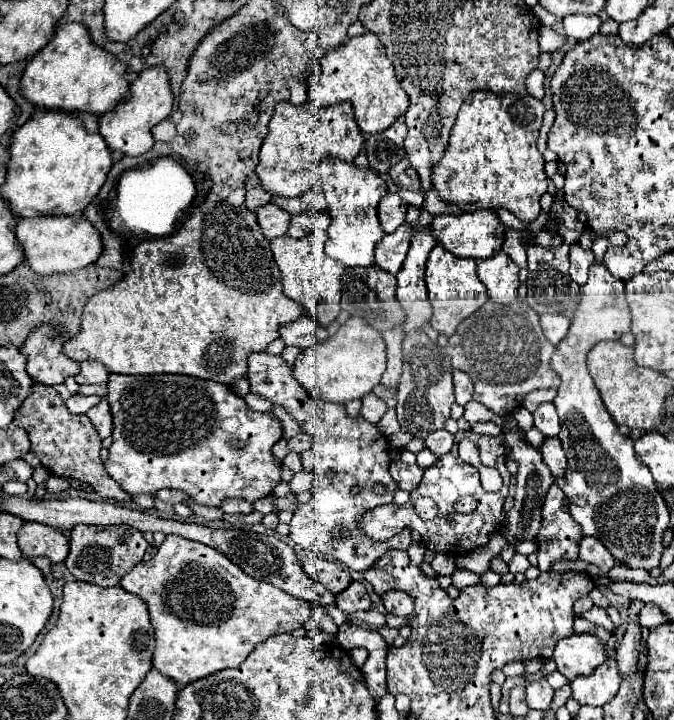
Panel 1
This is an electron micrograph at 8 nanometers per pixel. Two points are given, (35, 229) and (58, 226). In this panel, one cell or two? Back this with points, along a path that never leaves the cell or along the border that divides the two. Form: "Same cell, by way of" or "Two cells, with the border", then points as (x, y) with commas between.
Same cell, by way of (47, 224)

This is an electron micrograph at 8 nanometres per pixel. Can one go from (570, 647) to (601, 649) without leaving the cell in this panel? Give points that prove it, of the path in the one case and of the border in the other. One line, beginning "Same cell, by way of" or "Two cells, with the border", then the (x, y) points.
Same cell, by way of (584, 652)

